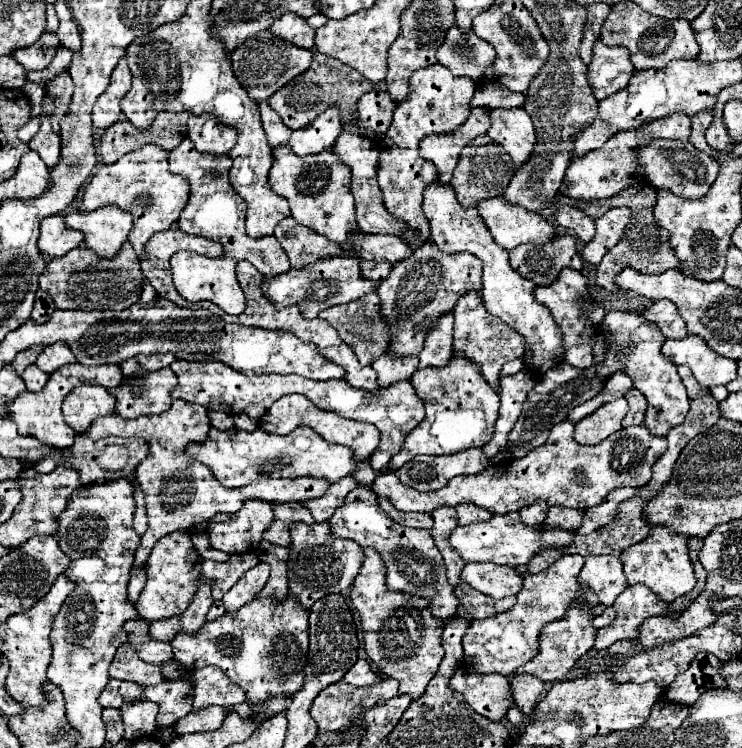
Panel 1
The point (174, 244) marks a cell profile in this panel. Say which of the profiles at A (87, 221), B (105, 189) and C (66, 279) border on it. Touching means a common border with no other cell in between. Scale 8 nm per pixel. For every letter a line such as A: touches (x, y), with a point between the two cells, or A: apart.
A: apart
B: touches (151, 237)
C: touches (141, 269)

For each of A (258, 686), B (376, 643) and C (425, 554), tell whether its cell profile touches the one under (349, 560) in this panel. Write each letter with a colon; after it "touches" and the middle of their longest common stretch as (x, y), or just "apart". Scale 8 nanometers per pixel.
A: touches (298, 600)
B: touches (361, 565)
C: touches (342, 538)

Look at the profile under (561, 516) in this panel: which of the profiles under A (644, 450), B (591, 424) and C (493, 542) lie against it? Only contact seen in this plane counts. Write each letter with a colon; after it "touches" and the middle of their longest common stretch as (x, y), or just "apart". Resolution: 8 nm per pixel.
A: touches (566, 507)
B: apart
C: touches (558, 526)

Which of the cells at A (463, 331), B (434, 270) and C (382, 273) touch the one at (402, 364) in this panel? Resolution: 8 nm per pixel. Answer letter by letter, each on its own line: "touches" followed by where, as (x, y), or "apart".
A: apart
B: touches (401, 355)
C: apart

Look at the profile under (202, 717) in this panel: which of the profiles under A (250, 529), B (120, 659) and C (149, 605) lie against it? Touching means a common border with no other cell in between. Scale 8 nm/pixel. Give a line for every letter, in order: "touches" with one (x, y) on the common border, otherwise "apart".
A: apart
B: apart
C: apart

